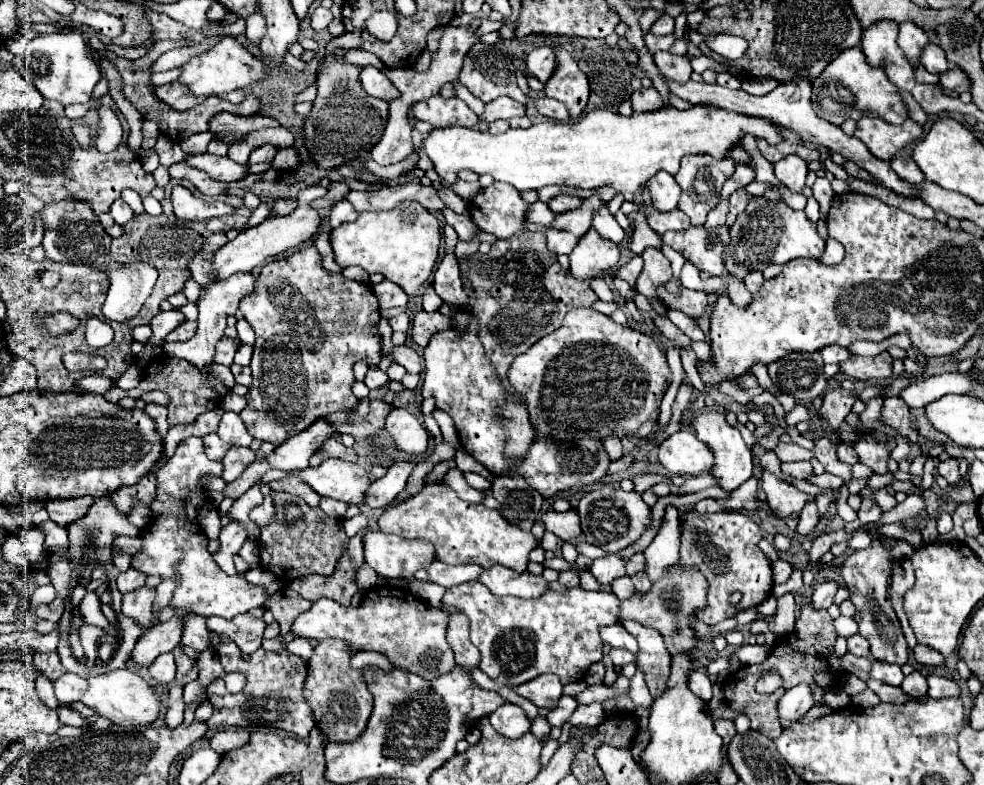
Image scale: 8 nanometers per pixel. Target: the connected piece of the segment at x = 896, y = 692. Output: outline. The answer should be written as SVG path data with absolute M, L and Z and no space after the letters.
M868 679L868 687L880 697L880 701L884 703L896 703L896 705L902 705L904 701L914 701L914 697L906 695L900 687L890 687L890 685L884 685L876 679Z

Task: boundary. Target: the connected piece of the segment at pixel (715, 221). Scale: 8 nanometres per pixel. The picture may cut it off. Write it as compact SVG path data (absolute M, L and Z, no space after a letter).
M722 199L722 201L708 213L708 219L706 219L704 227L706 227L708 231L712 231L716 225L726 223L726 215L728 215L728 199Z

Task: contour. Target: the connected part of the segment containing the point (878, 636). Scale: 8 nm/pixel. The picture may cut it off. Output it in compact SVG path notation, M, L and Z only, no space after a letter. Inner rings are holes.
M874 539L868 549L854 551L852 555L848 555L846 563L842 565L842 577L844 577L846 587L852 593L850 599L858 609L854 619L860 625L860 635L866 637L870 643L870 657L876 661L894 663L894 665L902 667L908 661L908 645L902 635L898 617L888 599L888 587L890 587L890 579L892 579L890 577L892 561L894 559L888 553L888 549L884 549L882 543L878 539Z

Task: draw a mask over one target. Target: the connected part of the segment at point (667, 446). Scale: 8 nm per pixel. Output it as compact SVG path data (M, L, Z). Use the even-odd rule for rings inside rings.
M678 431L662 441L658 461L674 475L702 475L714 465L712 451L690 431Z

